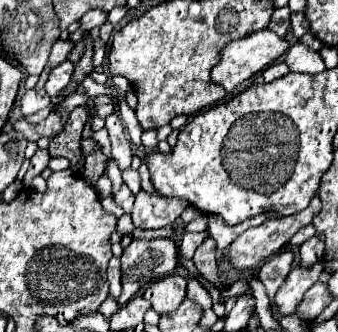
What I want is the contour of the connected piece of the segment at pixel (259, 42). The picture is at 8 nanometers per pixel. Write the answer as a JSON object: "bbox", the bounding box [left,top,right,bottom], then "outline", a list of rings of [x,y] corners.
{"bbox":[210,29,288,93],"outline":[[[262,29],[262,31],[256,31],[256,33],[250,33],[242,39],[236,39],[232,43],[228,43],[222,53],[220,53],[220,59],[218,63],[214,65],[210,77],[214,83],[222,85],[228,93],[234,91],[234,87],[238,87],[240,83],[248,81],[250,77],[254,77],[256,73],[260,73],[262,69],[266,69],[270,63],[274,63],[276,59],[280,59],[286,51],[288,51],[288,41],[278,37],[274,31],[270,29]]]}

